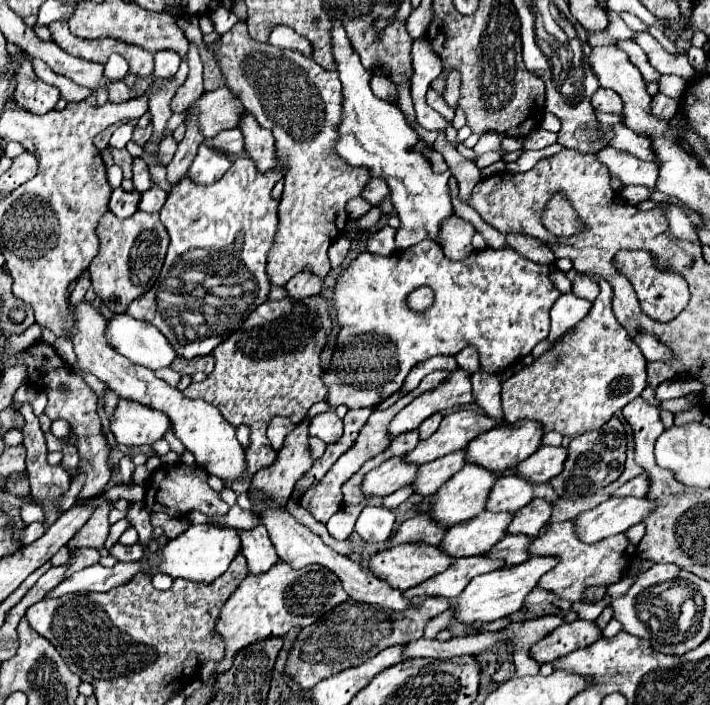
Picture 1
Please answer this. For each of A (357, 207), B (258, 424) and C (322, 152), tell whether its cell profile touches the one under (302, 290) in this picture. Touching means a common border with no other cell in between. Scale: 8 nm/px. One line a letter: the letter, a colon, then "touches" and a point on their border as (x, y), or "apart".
A: apart
B: touches (302, 300)
C: touches (306, 272)

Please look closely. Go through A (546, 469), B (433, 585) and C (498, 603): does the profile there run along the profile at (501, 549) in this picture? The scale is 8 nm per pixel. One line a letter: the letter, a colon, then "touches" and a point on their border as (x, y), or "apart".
A: apart
B: touches (495, 557)
C: touches (517, 564)

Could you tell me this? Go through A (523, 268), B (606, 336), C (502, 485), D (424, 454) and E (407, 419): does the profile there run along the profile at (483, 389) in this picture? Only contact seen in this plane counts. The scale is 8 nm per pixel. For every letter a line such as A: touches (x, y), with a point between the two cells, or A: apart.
A: touches (487, 372)
B: touches (500, 401)
C: apart
D: touches (491, 417)
E: touches (472, 388)

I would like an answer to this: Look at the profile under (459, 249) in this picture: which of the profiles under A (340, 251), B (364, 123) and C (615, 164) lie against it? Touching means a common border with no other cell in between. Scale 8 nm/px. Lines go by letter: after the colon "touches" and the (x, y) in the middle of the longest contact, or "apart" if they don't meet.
A: apart
B: touches (443, 227)
C: apart

